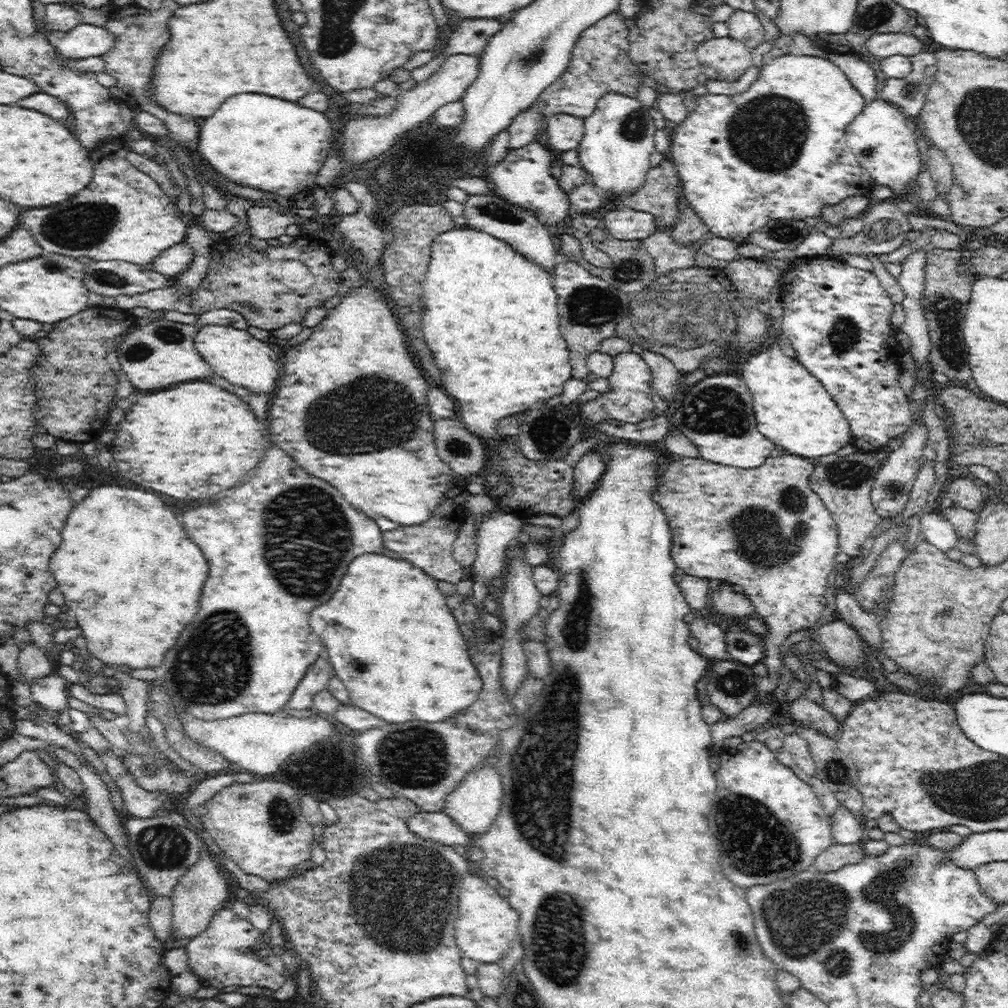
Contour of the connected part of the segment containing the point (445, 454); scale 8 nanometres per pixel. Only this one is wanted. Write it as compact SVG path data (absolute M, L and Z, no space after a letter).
M459 417L434 421L435 445L439 457L456 474L478 474L488 460L488 447L472 434Z

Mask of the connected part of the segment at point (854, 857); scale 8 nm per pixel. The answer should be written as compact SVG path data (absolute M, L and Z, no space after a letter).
M834 843L816 857L813 867L820 872L836 872L847 864L858 864L867 855L863 843Z

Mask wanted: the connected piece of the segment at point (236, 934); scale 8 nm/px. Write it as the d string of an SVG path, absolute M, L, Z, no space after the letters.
M232 909L217 910L209 925L198 936L191 938L185 947L190 971L196 973L208 986L220 989L226 986L261 986L270 988L270 990L278 990L287 979L284 961L280 957L281 952L268 943L267 935L260 932L248 918L240 918Z

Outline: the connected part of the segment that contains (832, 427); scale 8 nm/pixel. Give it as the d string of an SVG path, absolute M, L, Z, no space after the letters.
M768 348L768 352L748 358L743 365L742 378L748 388L754 390L756 426L760 434L774 444L806 459L838 452L844 446L851 448L851 430L838 405L810 372L806 372L796 358L792 360L784 355L782 349Z

